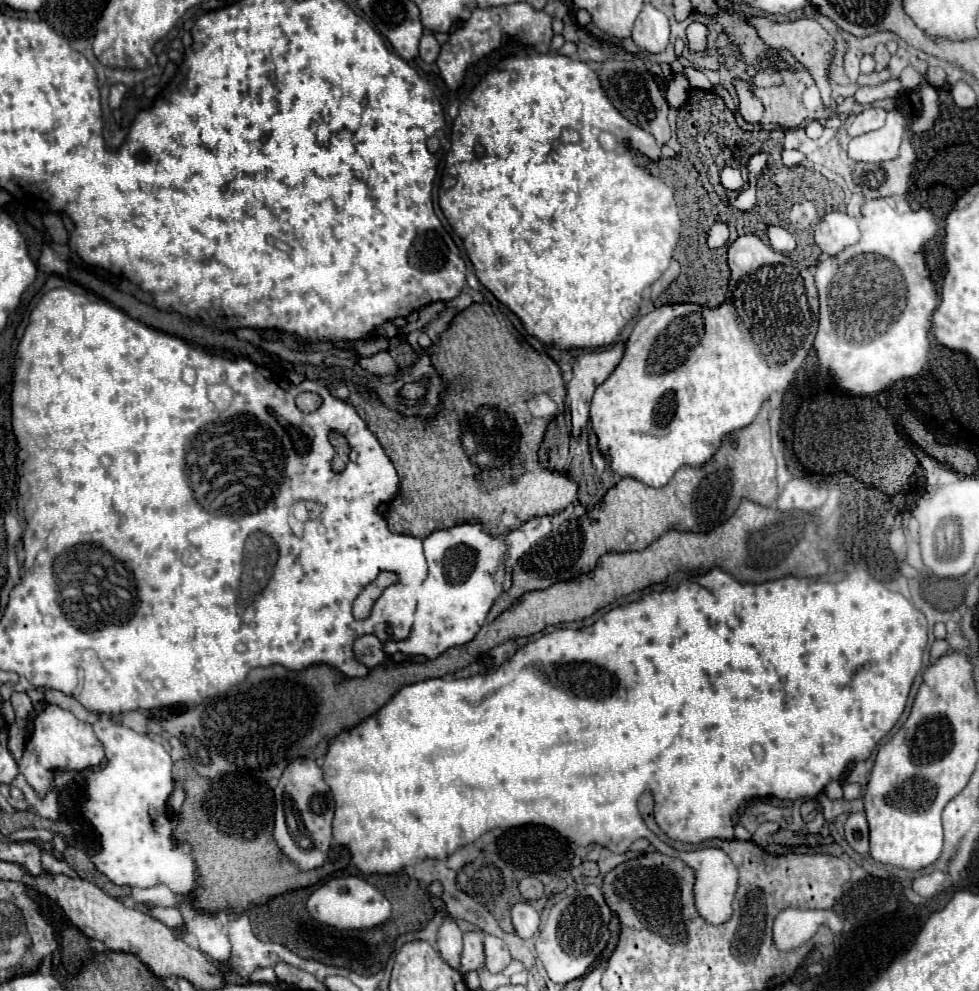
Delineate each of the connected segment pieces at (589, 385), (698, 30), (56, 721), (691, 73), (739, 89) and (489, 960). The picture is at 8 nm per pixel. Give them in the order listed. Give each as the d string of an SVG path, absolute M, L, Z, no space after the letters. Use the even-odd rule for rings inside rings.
M614 344L606 350L584 352L574 362L574 378L568 384L570 412L572 412L572 436L578 436L588 422L590 402L596 388L614 372L624 356L626 344Z
M690 24L688 26L688 46L690 50L702 50L706 46L706 26L704 24Z
M46 706L34 720L32 738L28 741L22 758L18 762L19 772L40 794L52 787L58 770L86 770L94 768L104 760L104 750L100 740L94 736L92 726L78 720L72 712L60 706Z
M684 68L684 74L686 74L686 78L690 80L690 86L702 88L702 90L712 90L712 84L710 84L710 80L706 78L706 74L704 74L702 70L696 70L696 68Z
M734 78L734 88L736 88L736 94L738 94L738 112L742 114L742 118L750 124L760 124L762 116L764 116L764 106L762 106L762 100L754 96L750 84L742 78Z
M486 936L484 938L484 954L486 954L484 966L492 974L502 972L512 962L506 944L500 938L496 938L496 936Z

